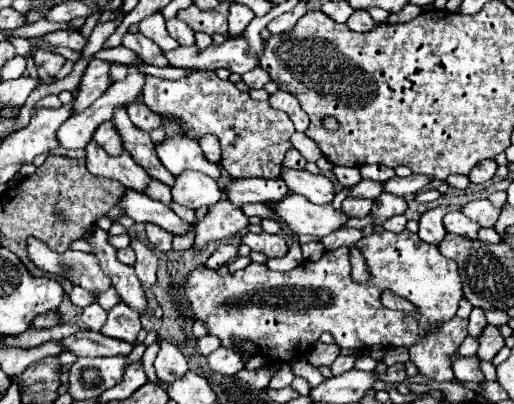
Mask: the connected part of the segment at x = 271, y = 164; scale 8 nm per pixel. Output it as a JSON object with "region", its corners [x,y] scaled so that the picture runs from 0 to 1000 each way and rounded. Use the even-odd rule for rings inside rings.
{"region":[[[381,176],[346,200],[288,186],[276,245],[311,285],[350,290],[358,319],[374,319],[374,344],[393,344],[405,329],[420,334],[432,369],[428,413],[436,413],[447,438],[545,438],[549,394],[568,364],[564,334],[572,329],[572,309],[553,275],[529,270],[521,250],[490,250],[482,230],[463,225],[455,205],[432,200],[412,176]]]}

